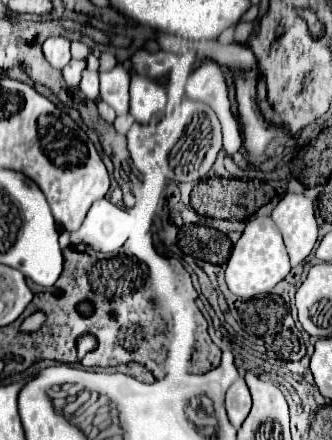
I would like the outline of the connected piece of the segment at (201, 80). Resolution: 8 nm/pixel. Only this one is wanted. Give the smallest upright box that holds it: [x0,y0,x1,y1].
[186,60,238,148]

